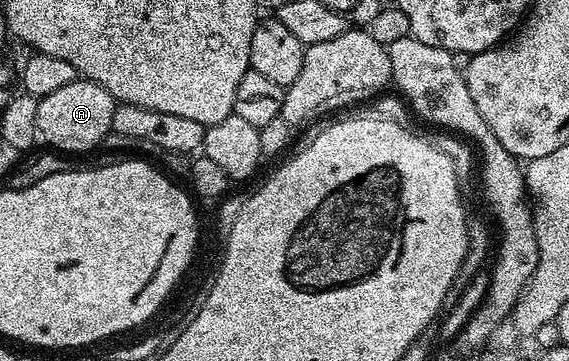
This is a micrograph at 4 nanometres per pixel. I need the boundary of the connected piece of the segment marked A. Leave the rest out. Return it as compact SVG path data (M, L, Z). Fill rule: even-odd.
M79 79L68 83L68 87L59 87L57 91L52 91L52 95L44 95L34 106L34 127L39 138L47 141L51 150L63 155L70 153L86 153L89 149L97 150L101 146L102 140L110 132L112 127L112 111L116 102L114 96L104 87L100 87L95 81Z

